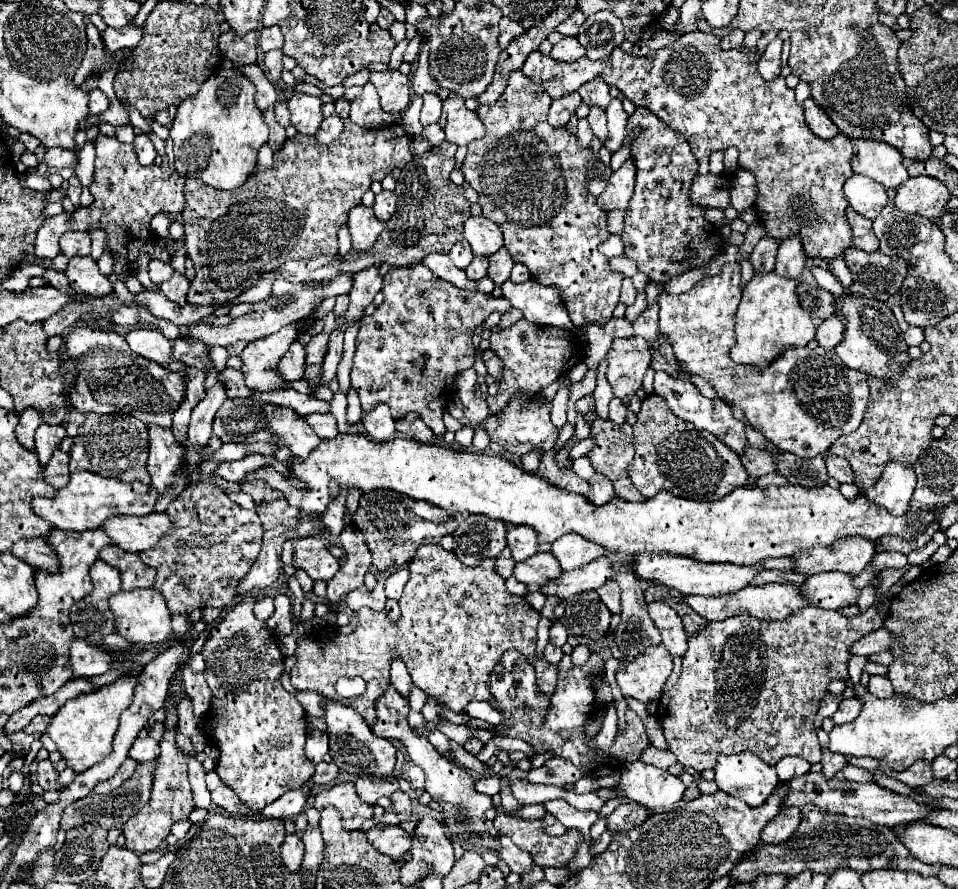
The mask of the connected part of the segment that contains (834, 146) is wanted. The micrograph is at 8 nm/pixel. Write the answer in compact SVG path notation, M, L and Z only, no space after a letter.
M697 30L683 34L673 46L649 52L647 56L633 56L621 48L615 48L609 62L593 62L587 56L575 62L557 62L551 56L543 56L539 50L535 50L527 56L521 72L535 84L543 86L551 98L579 90L595 76L605 76L605 82L617 86L635 106L645 106L669 128L685 136L697 160L709 156L713 150L735 146L739 150L739 166L757 178L755 208L759 220L767 228L767 234L779 242L797 234L803 240L807 256L831 260L851 246L851 228L845 218L845 208L849 204L841 188L845 180L853 176L853 144L841 134L837 134L833 140L821 140L815 136L803 120L803 108L795 102L793 90L785 86L785 78L779 76L771 82L765 82L757 72L757 64L753 64L755 58L757 50L721 50L717 36Z

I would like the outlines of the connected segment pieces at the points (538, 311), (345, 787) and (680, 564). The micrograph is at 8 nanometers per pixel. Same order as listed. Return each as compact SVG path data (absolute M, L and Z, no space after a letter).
M507 280L501 284L501 290L505 298L511 302L511 306L523 312L527 322L551 324L557 328L561 326L563 330L575 330L567 310L561 304L559 294L553 288L541 286L535 280L527 280L523 284Z
M337 784L315 796L321 800L321 808L335 806L341 812L341 824L345 830L359 830L361 824L373 818L373 806L363 804L355 792L355 784Z
M635 556L633 570L639 578L661 582L669 588L675 588L683 594L701 594L701 596L721 596L737 588L747 586L763 566L737 566L737 564L697 564L695 560L685 560L681 556Z

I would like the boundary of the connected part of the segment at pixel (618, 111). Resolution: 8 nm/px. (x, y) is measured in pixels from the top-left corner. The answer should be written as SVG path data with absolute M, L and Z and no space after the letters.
M613 98L611 104L607 106L607 130L609 130L609 136L605 140L605 148L613 154L621 148L621 142L625 138L625 124L627 124L627 114L621 106L621 100Z

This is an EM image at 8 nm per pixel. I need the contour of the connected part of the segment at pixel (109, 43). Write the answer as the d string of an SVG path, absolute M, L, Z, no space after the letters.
M127 24L123 28L107 28L101 32L103 44L109 52L117 52L121 48L135 48L143 40L143 28Z

